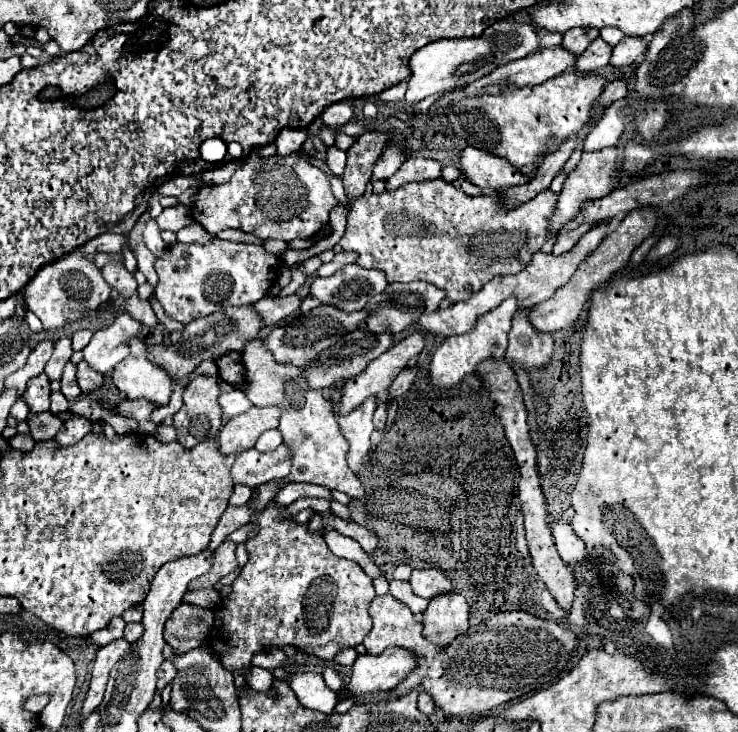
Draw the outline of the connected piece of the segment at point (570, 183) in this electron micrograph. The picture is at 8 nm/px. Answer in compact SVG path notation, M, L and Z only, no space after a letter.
M614 146L598 150L598 152L584 152L582 154L582 160L574 168L574 172L570 172L570 176L566 178L566 182L562 186L562 192L558 194L558 202L556 202L554 212L550 216L550 222L548 222L548 232L560 230L566 222L570 222L574 216L578 216L578 212L582 210L582 206L588 200L602 198L614 188L614 182L618 178L618 164L616 162L620 162L620 158L618 158L618 148L614 148Z

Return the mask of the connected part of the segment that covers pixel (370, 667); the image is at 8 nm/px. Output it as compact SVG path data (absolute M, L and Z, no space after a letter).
M390 648L378 656L360 654L352 664L352 678L346 686L342 686L338 694L338 702L346 698L360 700L370 694L380 694L394 688L408 672L416 668L416 658L404 648Z

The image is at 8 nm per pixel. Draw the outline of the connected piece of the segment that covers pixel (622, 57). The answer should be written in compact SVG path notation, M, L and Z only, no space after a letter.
M626 36L620 44L614 46L612 50L612 58L610 58L610 66L614 68L624 68L624 66L630 66L632 62L636 62L642 54L644 54L644 46L648 42L644 38L632 38L632 36Z

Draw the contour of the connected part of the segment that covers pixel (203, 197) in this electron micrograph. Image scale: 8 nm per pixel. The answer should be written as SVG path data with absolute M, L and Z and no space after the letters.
M254 150L230 182L222 186L202 186L190 212L192 220L202 224L210 234L236 228L260 240L290 242L294 238L312 238L320 232L328 224L328 214L336 204L338 200L330 190L326 174L300 154L262 160Z

